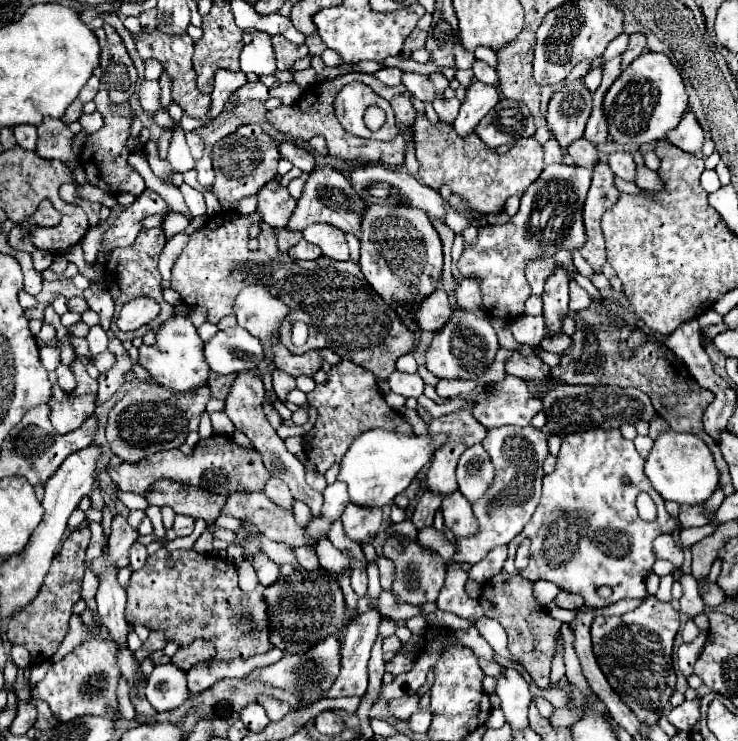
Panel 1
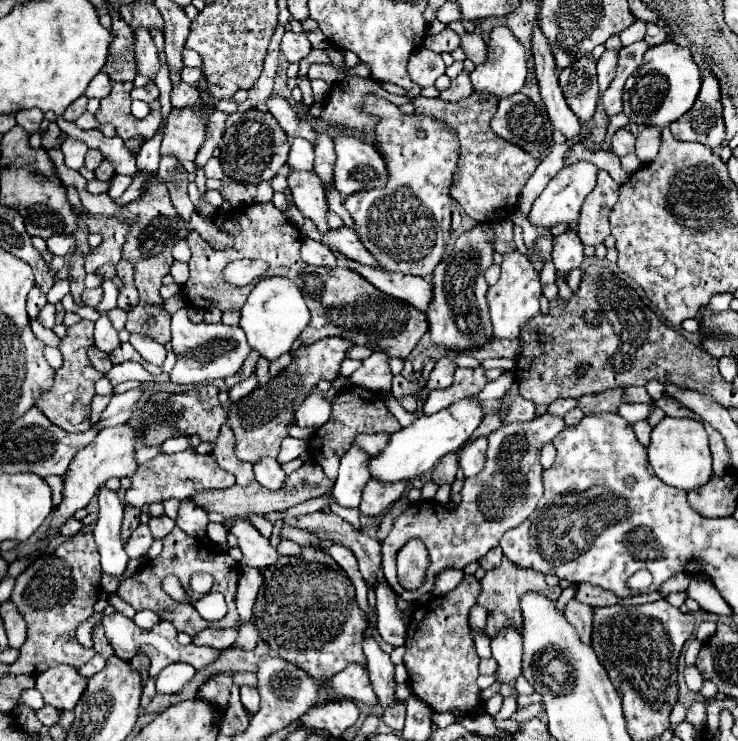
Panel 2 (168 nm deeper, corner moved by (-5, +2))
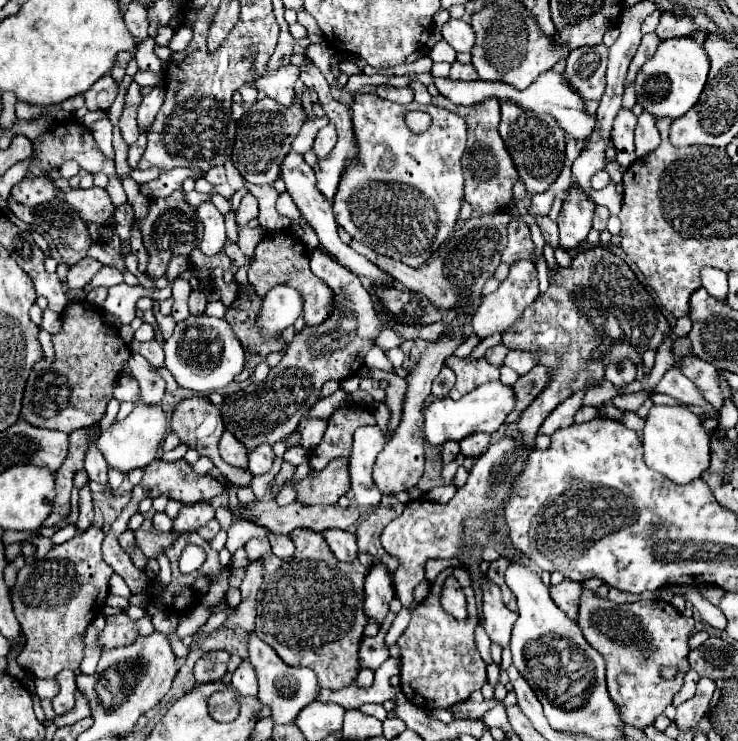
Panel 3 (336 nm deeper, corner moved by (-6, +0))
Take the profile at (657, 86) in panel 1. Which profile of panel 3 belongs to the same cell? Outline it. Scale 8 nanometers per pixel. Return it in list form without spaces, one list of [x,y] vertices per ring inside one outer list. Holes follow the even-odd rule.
[[[681,36],[663,40],[655,56],[643,64],[643,68],[635,78],[637,102],[643,104],[643,110],[649,112],[653,118],[675,120],[695,106],[707,82],[707,72],[709,72],[709,58],[695,38]]]

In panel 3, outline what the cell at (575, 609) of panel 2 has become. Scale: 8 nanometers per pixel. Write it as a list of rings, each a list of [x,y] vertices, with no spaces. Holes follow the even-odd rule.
[[[563,580],[559,586],[551,586],[551,598],[553,602],[571,618],[577,622],[579,616],[579,602],[581,602],[581,584]]]

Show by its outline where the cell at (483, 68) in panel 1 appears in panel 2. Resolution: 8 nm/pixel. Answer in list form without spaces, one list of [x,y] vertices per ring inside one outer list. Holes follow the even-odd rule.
[[[466,32],[460,36],[460,48],[464,48],[466,58],[470,58],[474,64],[482,64],[482,60],[486,60],[486,42],[480,34]]]

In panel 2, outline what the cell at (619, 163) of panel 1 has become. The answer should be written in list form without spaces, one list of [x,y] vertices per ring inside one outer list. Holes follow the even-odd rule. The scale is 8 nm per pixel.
[[[620,128],[620,130],[614,132],[614,136],[612,136],[612,152],[616,156],[620,156],[620,158],[634,152],[634,136],[632,136],[630,130]]]

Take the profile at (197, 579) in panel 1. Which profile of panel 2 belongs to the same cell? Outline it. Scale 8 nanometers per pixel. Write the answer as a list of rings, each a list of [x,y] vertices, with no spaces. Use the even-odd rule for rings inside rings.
[[[178,526],[162,540],[164,542],[164,550],[158,558],[150,560],[140,572],[136,572],[132,578],[126,578],[120,588],[118,588],[118,594],[130,602],[136,610],[144,610],[144,608],[150,608],[154,610],[162,620],[170,620],[178,632],[186,632],[190,634],[192,638],[204,630],[204,628],[240,628],[240,618],[236,614],[236,590],[238,590],[238,574],[240,574],[240,566],[236,560],[230,558],[228,552],[222,552],[218,548],[204,548],[200,546],[200,540],[196,538],[190,538],[186,536]],[[194,572],[208,572],[214,576],[214,586],[212,586],[212,592],[222,592],[224,598],[226,598],[226,604],[228,604],[228,612],[222,620],[218,622],[208,622],[204,620],[196,608],[192,604],[178,604],[174,602],[164,590],[162,590],[162,580],[164,576],[168,574],[176,574],[182,582],[182,588],[192,596],[192,598],[200,598],[196,592],[192,592],[188,580]]]

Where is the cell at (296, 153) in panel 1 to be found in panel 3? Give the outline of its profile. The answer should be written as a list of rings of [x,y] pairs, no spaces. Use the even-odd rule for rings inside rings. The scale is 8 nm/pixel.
[[[283,66],[279,70],[267,70],[257,82],[255,82],[255,88],[259,92],[265,92],[271,100],[283,104],[283,106],[291,106],[293,104],[293,98],[295,98],[295,92],[293,92],[293,86],[295,86],[295,80],[299,78],[301,74],[301,68],[299,66]]]

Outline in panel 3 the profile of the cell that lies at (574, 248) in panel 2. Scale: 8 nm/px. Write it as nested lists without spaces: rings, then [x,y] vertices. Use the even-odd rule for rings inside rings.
[[[577,188],[571,190],[571,194],[565,200],[567,202],[563,202],[563,208],[557,218],[559,246],[571,252],[571,250],[577,250],[577,246],[587,238],[591,230],[595,204],[589,200],[589,196],[585,196]]]

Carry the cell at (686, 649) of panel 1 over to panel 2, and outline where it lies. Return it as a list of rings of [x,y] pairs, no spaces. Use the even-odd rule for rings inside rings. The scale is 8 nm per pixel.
[[[690,666],[684,670],[684,680],[686,680],[686,686],[692,690],[692,692],[700,692],[702,684],[704,684],[704,678],[702,674],[696,670],[696,666]]]

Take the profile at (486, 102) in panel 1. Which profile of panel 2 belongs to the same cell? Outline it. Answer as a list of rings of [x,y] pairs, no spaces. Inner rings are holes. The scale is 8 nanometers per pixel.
[[[496,26],[490,32],[490,38],[488,38],[488,58],[486,58],[486,62],[478,64],[474,68],[474,72],[470,74],[474,90],[482,92],[484,96],[494,94],[498,98],[506,98],[506,96],[522,90],[526,76],[528,76],[528,60],[526,60],[524,46],[518,42],[518,38],[510,32],[508,26]]]

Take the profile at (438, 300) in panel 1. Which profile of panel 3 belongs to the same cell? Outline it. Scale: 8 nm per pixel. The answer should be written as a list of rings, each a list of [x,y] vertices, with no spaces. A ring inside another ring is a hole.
[[[289,152],[287,158],[283,160],[281,164],[281,178],[285,180],[285,186],[287,186],[287,192],[291,194],[293,202],[297,204],[301,216],[307,220],[307,224],[315,230],[315,234],[319,236],[319,242],[321,246],[331,254],[331,258],[335,258],[341,266],[345,266],[347,270],[351,270],[353,274],[357,274],[359,278],[367,278],[371,284],[377,284],[377,286],[387,286],[387,288],[399,288],[399,284],[389,276],[385,274],[381,268],[377,268],[375,264],[371,264],[367,258],[363,258],[361,254],[357,254],[355,250],[349,248],[349,244],[343,244],[337,236],[337,222],[335,222],[335,216],[333,216],[333,210],[331,210],[331,202],[327,198],[323,198],[323,194],[319,194],[319,188],[315,186],[315,172],[313,168],[303,160],[301,154],[297,152]]]

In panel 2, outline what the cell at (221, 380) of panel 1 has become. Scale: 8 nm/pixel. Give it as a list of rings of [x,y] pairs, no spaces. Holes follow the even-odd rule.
[[[250,350],[250,354],[248,354],[248,358],[244,360],[244,364],[242,364],[242,368],[234,374],[234,376],[230,376],[230,378],[226,378],[226,386],[228,388],[232,388],[234,384],[238,384],[238,382],[242,382],[242,380],[246,380],[254,370],[256,370],[256,362],[258,362],[258,358],[260,358],[260,354],[256,352],[256,350]]]

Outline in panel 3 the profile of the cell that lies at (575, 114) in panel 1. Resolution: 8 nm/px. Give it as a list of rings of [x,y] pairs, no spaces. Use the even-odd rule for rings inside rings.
[[[583,46],[567,56],[565,76],[583,100],[599,100],[605,90],[607,70],[607,48],[605,46]]]

